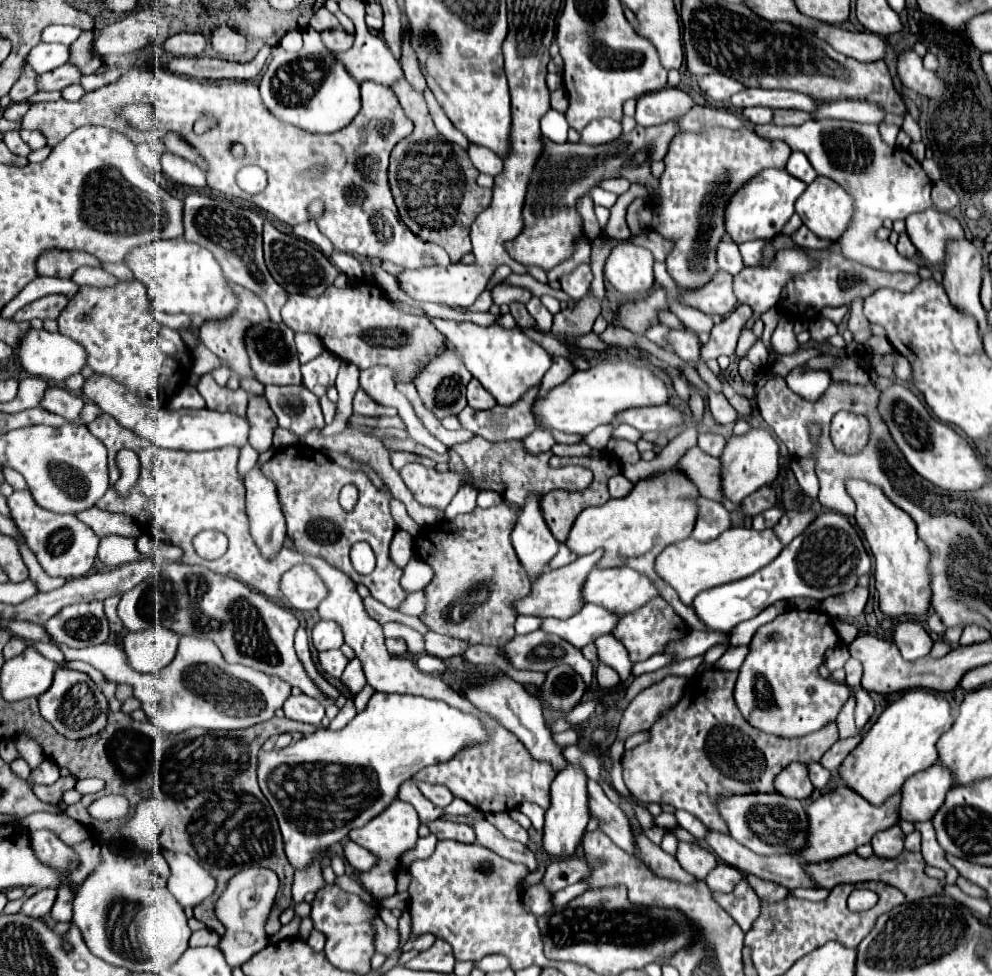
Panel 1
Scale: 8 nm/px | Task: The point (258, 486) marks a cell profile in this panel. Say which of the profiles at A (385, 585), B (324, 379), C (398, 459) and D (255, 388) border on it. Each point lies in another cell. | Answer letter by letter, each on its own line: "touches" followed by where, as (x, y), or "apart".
A: touches (278, 500)
B: apart
C: apart
D: apart

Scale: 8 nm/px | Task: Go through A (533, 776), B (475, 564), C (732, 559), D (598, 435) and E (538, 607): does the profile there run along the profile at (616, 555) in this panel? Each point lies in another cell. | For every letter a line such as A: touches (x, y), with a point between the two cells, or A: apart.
A: apart
B: apart
C: touches (660, 553)
D: apart
E: touches (593, 552)

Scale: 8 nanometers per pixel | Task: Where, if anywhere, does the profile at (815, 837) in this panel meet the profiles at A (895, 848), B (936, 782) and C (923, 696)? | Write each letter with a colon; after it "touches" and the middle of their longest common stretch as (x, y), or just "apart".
A: touches (882, 830)
B: touches (900, 805)
C: touches (866, 798)

